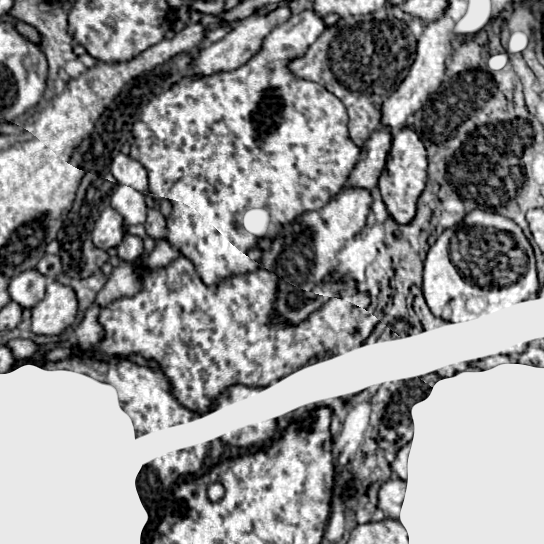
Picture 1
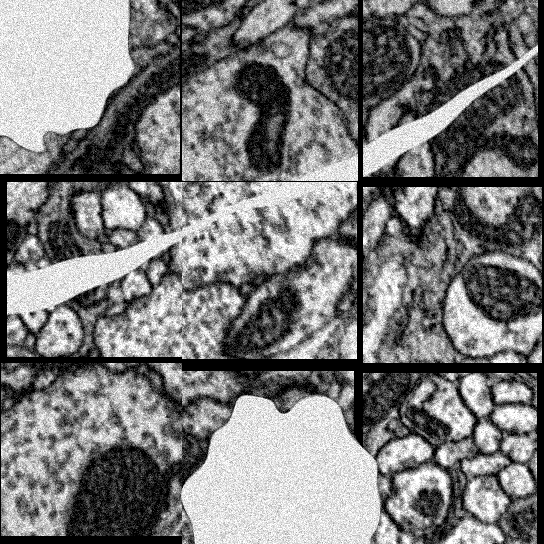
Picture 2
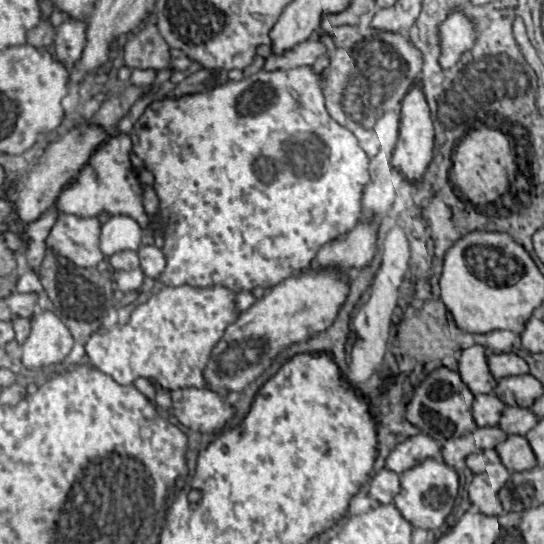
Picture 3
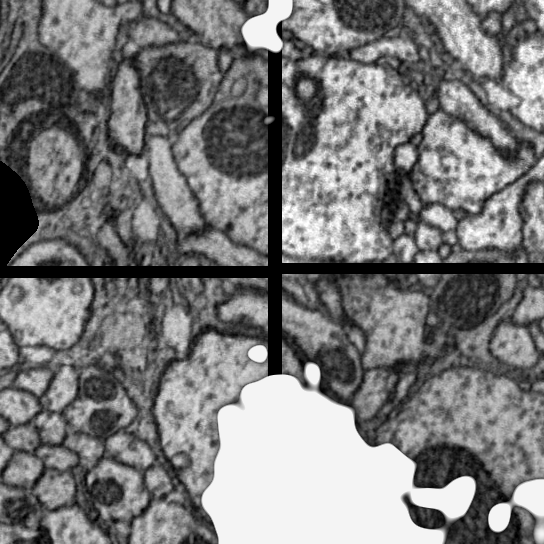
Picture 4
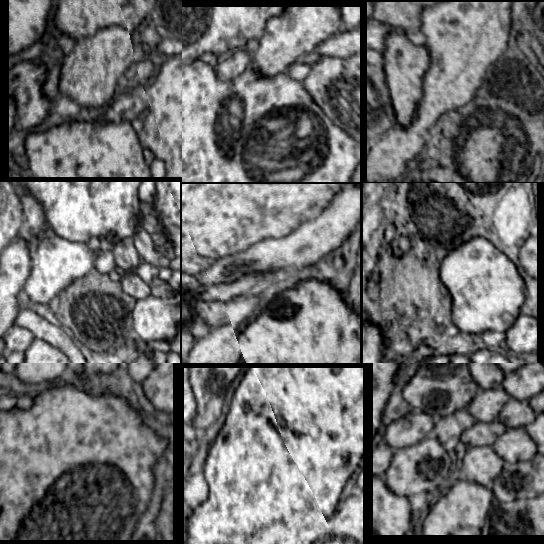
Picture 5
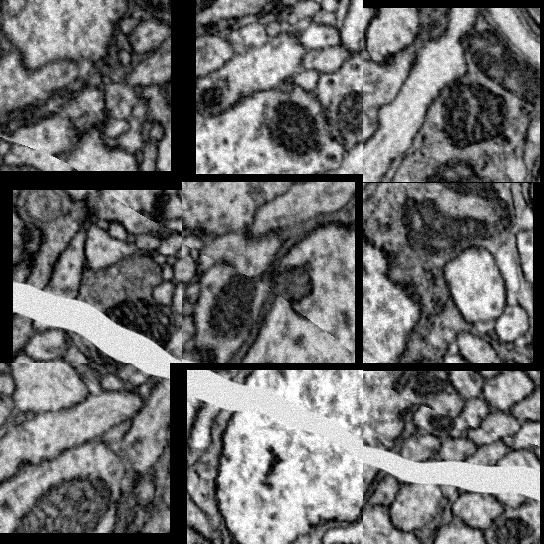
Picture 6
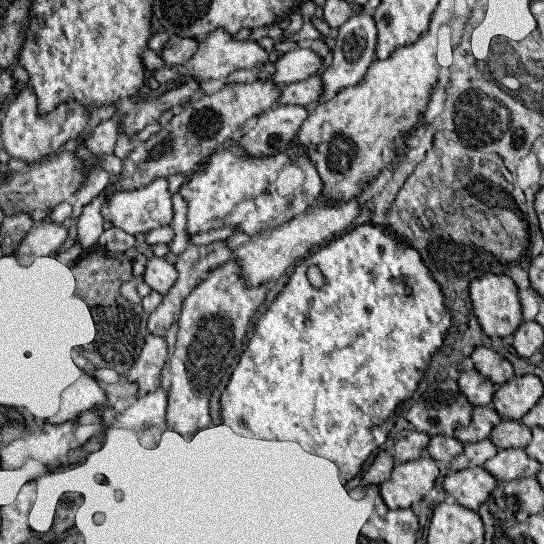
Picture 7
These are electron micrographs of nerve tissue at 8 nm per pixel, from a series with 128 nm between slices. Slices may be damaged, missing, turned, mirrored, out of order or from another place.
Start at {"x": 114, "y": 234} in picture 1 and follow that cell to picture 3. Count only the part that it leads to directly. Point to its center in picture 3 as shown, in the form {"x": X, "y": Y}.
{"x": 78, "y": 237}

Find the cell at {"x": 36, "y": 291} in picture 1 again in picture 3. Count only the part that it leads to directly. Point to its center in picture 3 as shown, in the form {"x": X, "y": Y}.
{"x": 23, "y": 326}

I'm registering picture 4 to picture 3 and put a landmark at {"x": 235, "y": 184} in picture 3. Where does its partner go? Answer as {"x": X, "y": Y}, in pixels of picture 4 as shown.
{"x": 320, "y": 165}

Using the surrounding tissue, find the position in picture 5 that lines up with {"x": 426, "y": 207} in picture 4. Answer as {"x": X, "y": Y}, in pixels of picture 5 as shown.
{"x": 126, "y": 229}

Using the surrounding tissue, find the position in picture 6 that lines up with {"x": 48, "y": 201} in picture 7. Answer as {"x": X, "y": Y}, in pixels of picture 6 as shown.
{"x": 76, "y": 202}

